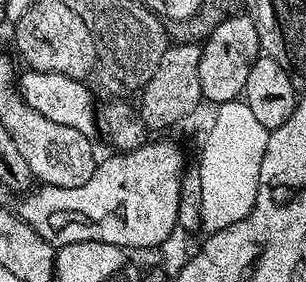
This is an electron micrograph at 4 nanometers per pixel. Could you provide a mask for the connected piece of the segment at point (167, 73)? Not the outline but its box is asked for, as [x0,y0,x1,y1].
[137,44,203,130]

